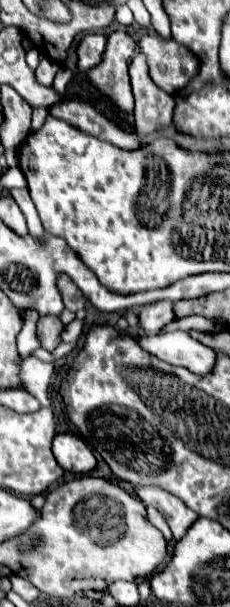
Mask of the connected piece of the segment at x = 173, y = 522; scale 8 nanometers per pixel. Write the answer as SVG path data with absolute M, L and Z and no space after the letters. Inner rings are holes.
M133 486L133 488L137 492L137 496L143 500L143 504L155 506L163 514L175 540L183 538L183 534L195 522L197 514L193 510L189 510L177 496L169 494L167 490L159 488L159 486Z

